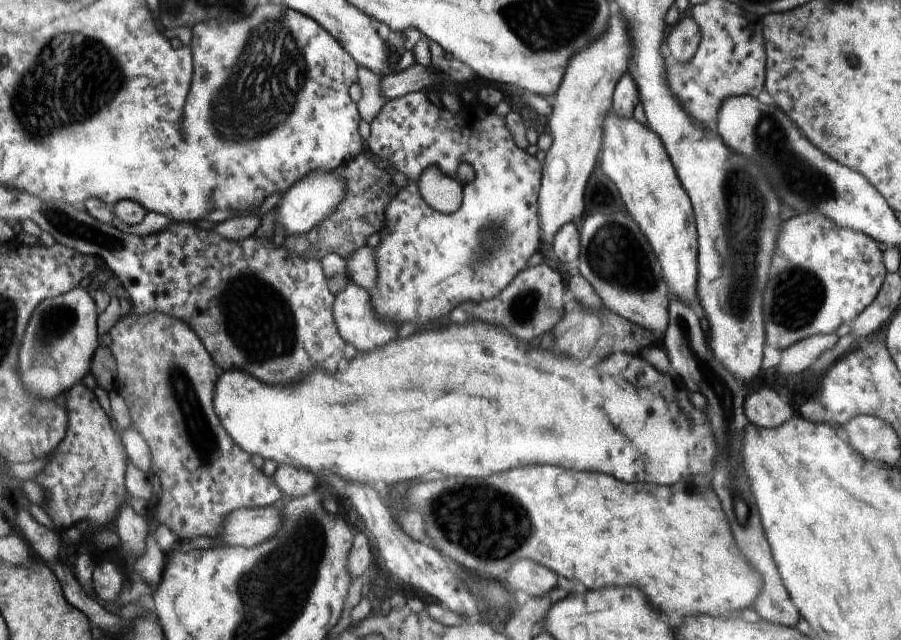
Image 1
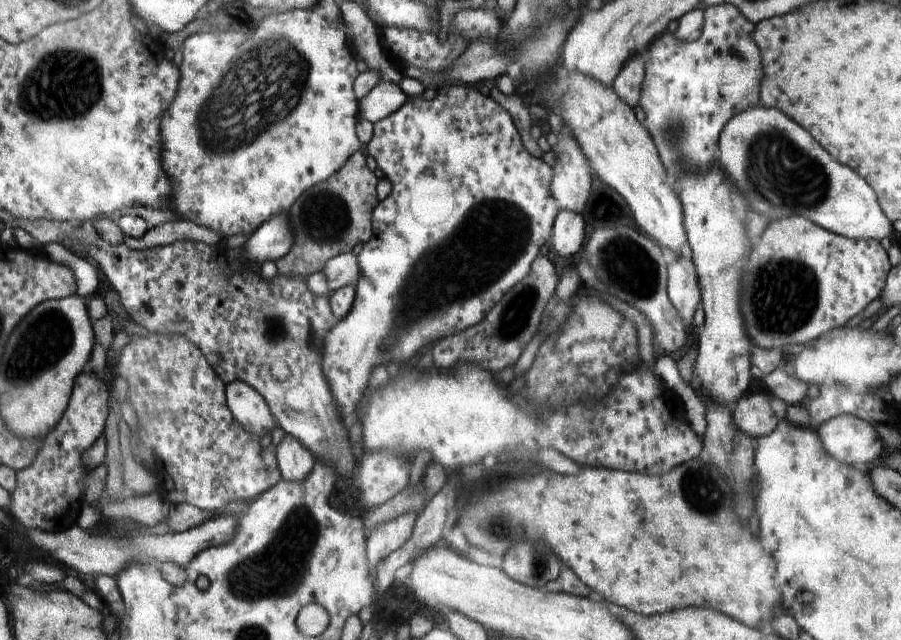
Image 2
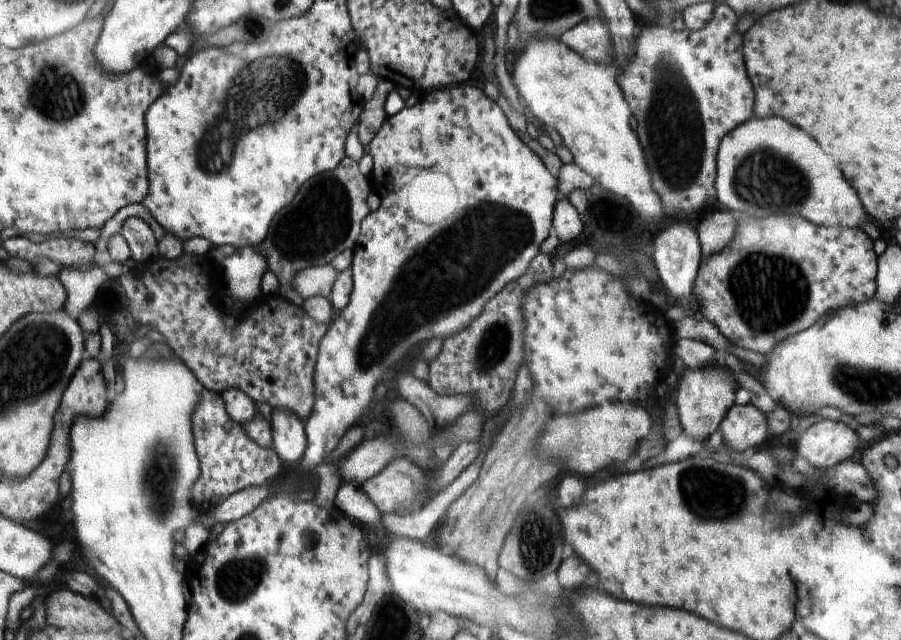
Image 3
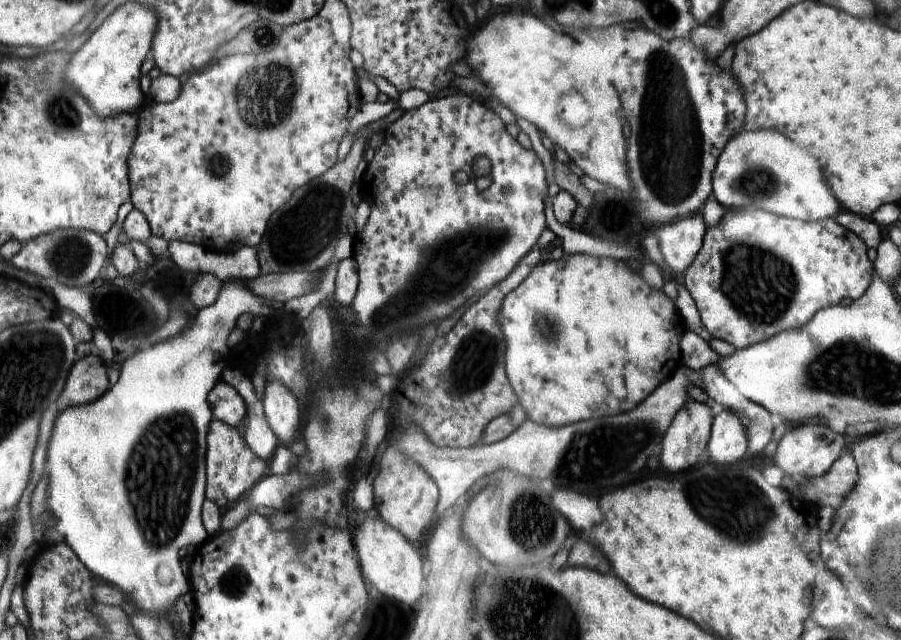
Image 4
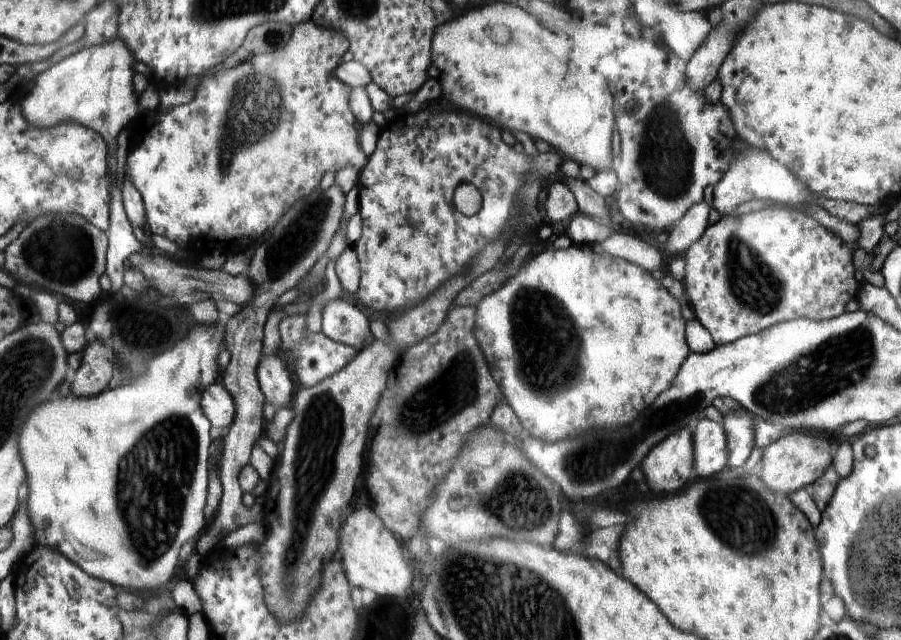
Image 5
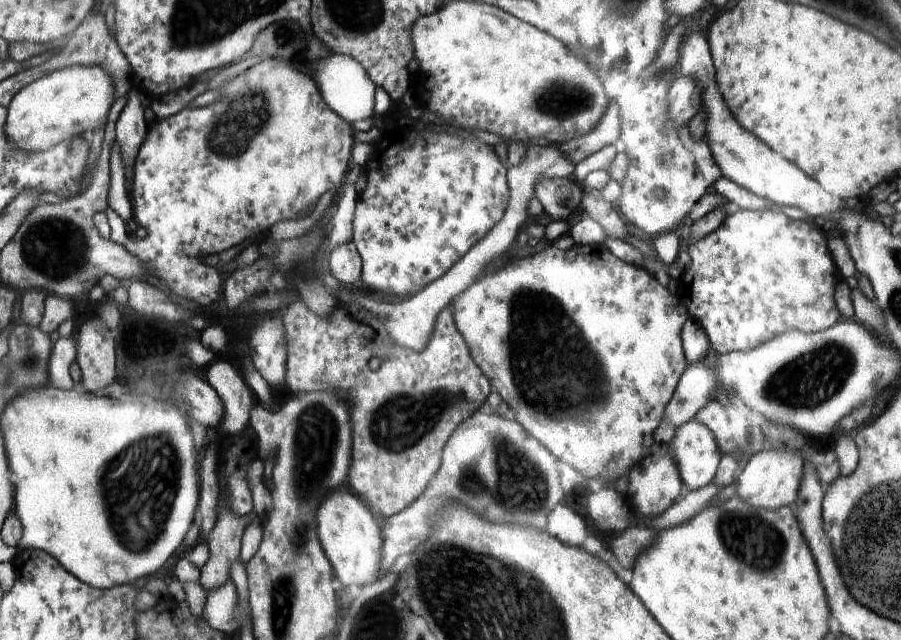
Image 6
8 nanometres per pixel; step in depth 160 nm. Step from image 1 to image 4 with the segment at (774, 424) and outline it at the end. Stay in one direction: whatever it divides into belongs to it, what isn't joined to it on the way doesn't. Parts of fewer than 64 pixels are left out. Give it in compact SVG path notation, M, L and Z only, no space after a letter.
M716 410L708 442L710 460L718 466L734 464L744 458L747 448L748 437L741 420L729 411Z

